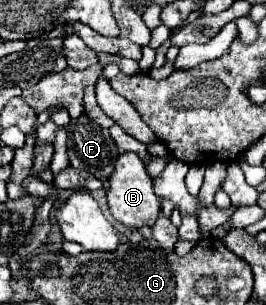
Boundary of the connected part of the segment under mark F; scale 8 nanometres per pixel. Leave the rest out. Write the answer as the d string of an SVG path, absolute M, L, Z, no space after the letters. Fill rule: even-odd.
M86 116L70 120L68 132L68 156L76 170L86 170L96 178L108 178L112 174L118 150L110 132L98 128L98 124Z

